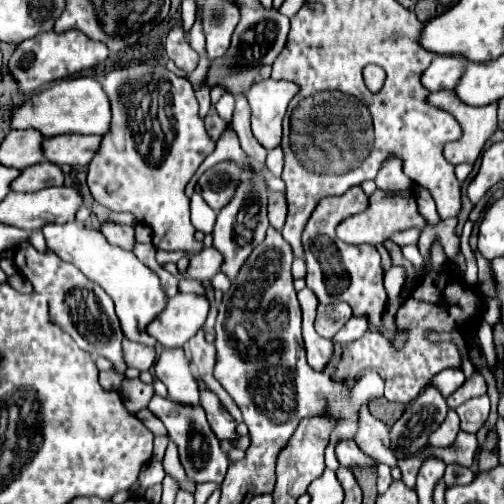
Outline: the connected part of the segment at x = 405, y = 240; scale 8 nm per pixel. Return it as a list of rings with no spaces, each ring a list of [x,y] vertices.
[[[412,229],[412,231],[402,231],[400,235],[392,235],[392,241],[396,241],[398,245],[416,245],[418,243],[418,237],[420,237],[420,231]]]

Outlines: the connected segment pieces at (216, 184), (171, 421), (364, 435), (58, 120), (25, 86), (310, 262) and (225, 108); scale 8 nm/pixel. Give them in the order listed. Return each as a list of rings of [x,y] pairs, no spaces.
[[[222,161],[210,167],[198,179],[198,189],[204,201],[214,211],[220,211],[234,197],[240,181],[242,181],[242,169],[234,161]]]
[[[154,395],[148,403],[148,409],[164,423],[170,441],[176,443],[180,463],[182,463],[188,479],[192,479],[194,483],[212,481],[212,483],[220,485],[224,475],[226,475],[226,469],[228,469],[230,461],[228,461],[228,453],[224,453],[220,443],[216,441],[216,435],[208,425],[208,419],[206,419],[206,413],[204,413],[202,405],[184,405],[184,403],[172,401],[170,397]]]
[[[366,405],[360,407],[358,411],[358,431],[354,435],[354,443],[358,443],[358,447],[362,451],[366,451],[368,457],[386,463],[392,467],[392,477],[394,479],[402,479],[400,469],[396,465],[396,455],[390,447],[390,437],[388,437],[388,427],[378,421],[376,417],[372,417],[366,409]]]
[[[92,77],[58,81],[10,111],[12,129],[36,129],[44,137],[64,135],[64,133],[102,135],[104,131],[108,131],[108,123],[110,123],[108,97],[104,95],[100,83]]]
[[[46,31],[42,35],[36,35],[36,37],[20,43],[16,47],[8,67],[10,67],[10,73],[16,77],[16,81],[20,83],[22,91],[34,91],[42,85],[48,85],[48,83],[56,81],[56,79],[70,77],[78,71],[96,67],[106,57],[108,57],[108,47],[100,41],[90,39],[82,31],[64,31],[64,33]]]
[[[352,187],[348,193],[340,197],[324,197],[316,205],[310,215],[304,233],[304,259],[306,259],[306,285],[314,291],[322,305],[330,305],[336,301],[346,301],[352,307],[354,317],[366,317],[370,325],[380,327],[382,315],[386,309],[386,289],[384,289],[384,269],[380,265],[380,253],[374,245],[350,245],[338,239],[336,225],[368,207],[368,195],[360,187]]]
[[[222,95],[220,101],[216,103],[216,111],[218,111],[218,115],[220,115],[226,123],[230,123],[230,121],[232,121],[232,113],[234,113],[234,97]]]

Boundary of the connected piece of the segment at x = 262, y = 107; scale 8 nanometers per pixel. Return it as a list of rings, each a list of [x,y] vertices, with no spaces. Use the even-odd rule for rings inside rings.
[[[262,79],[254,83],[246,97],[250,105],[250,127],[252,135],[266,149],[280,145],[282,119],[290,99],[298,93],[298,87],[290,81]]]

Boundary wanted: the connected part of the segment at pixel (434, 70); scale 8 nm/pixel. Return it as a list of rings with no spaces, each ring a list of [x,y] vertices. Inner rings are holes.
[[[436,55],[420,81],[428,91],[452,89],[456,79],[460,79],[460,73],[464,73],[464,67],[464,59],[444,59],[442,55]]]

